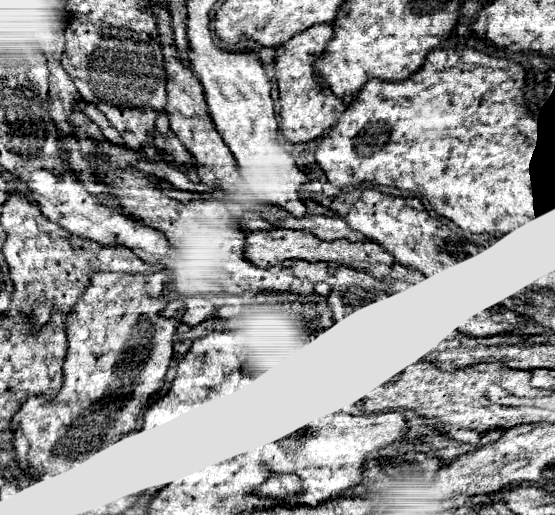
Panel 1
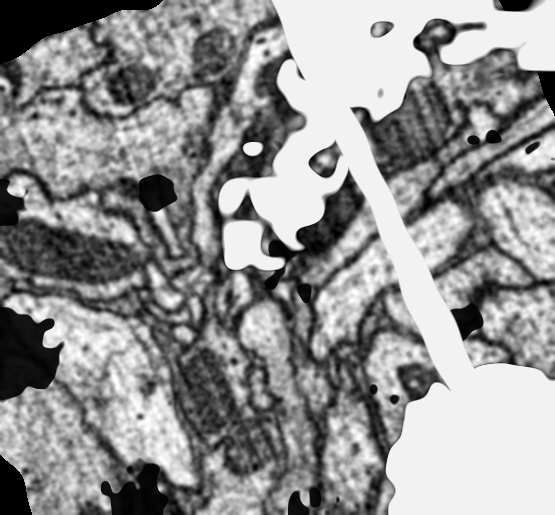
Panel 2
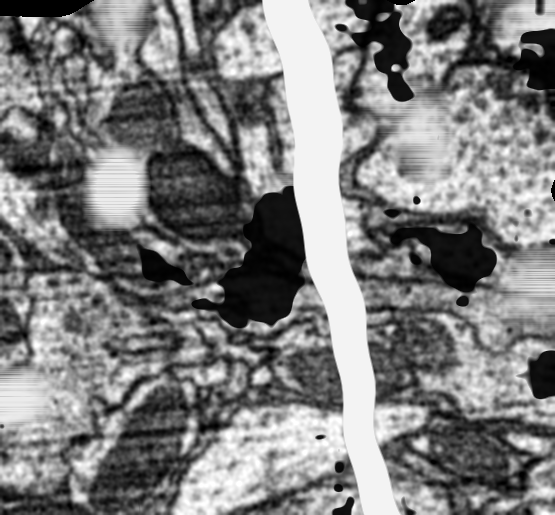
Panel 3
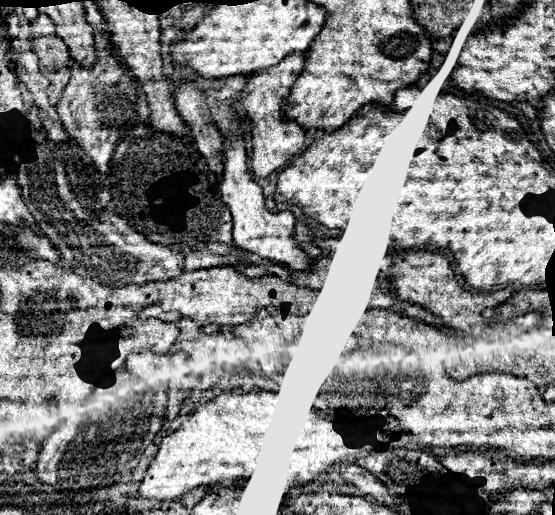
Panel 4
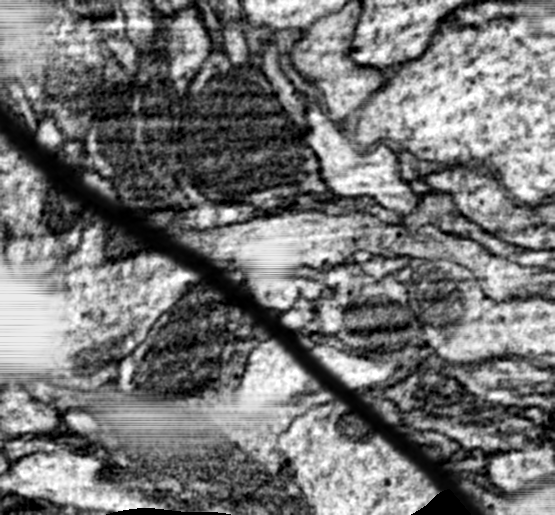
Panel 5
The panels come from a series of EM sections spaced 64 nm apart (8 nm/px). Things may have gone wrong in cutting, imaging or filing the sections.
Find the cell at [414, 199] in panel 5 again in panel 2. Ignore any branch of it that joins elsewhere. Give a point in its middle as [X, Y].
[424, 243]

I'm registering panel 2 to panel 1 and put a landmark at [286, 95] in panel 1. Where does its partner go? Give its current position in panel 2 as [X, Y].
[458, 274]

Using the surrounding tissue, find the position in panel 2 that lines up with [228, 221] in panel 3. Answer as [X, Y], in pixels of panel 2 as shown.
[312, 254]

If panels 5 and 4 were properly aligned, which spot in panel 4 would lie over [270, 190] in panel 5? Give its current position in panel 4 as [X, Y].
[201, 246]

